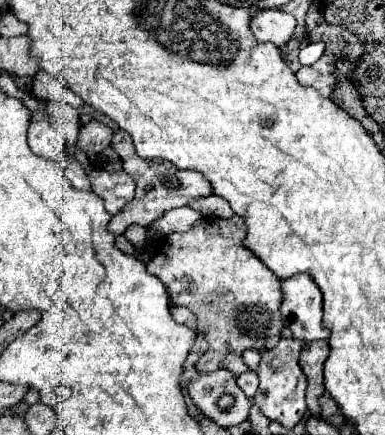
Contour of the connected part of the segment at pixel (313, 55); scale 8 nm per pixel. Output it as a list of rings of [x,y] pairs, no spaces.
[[[312,42],[312,44],[308,44],[308,46],[304,46],[302,50],[300,50],[300,64],[302,66],[310,66],[310,64],[314,64],[320,56],[324,54],[324,44],[322,42]]]

